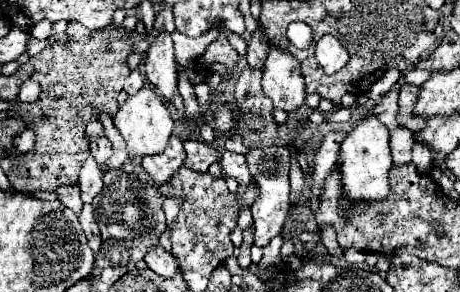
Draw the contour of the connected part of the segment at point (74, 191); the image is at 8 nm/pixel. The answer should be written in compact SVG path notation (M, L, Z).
M68 185L68 187L60 187L56 189L60 201L70 207L74 213L82 211L82 199L80 199L80 187L78 185Z

